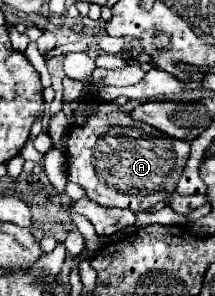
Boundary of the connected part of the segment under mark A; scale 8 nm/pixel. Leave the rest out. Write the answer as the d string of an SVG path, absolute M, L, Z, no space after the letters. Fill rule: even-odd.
M107 102L97 106L101 108L97 114L69 132L65 152L69 182L83 186L93 202L111 208L141 212L167 200L177 188L189 158L189 144L185 140L169 138L145 122L133 120L129 114L121 112L121 106Z

